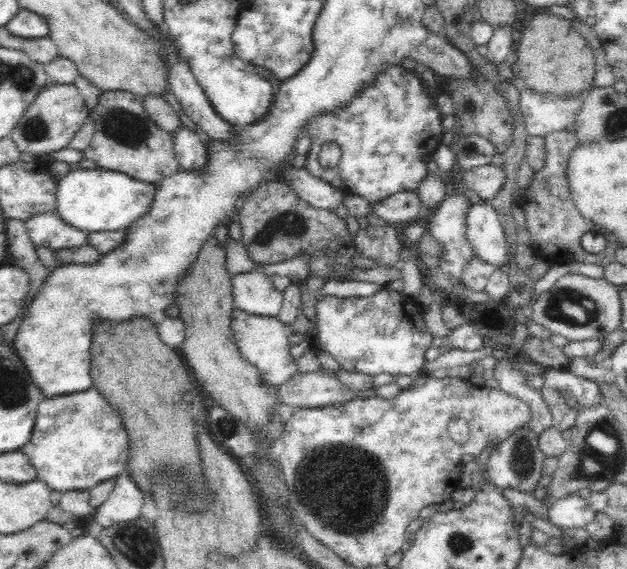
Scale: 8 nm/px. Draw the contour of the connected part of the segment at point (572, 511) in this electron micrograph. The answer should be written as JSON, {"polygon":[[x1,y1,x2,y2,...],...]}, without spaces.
{"polygon":[[568,494,550,505,546,517,548,522,558,529,585,529,594,522,596,514,597,512,590,508,589,500,578,494]]}

